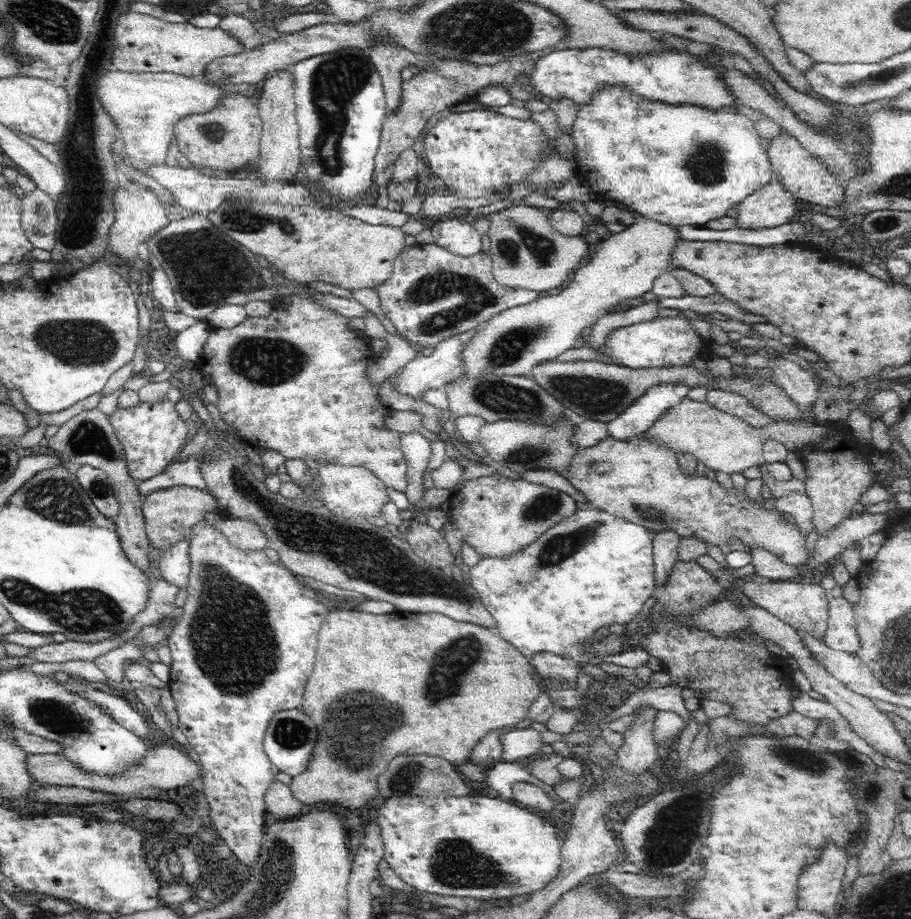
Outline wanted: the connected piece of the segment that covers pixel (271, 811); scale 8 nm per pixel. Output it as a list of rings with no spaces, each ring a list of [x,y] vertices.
[[[278,780],[266,791],[264,796],[265,810],[269,815],[274,815],[278,821],[287,821],[301,815],[302,805],[292,798],[288,786]]]

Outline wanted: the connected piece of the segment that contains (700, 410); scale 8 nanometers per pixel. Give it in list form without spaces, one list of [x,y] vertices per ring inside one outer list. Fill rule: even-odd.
[[[684,398],[678,406],[666,410],[644,435],[648,439],[660,440],[675,453],[691,452],[695,459],[715,472],[728,475],[742,473],[754,466],[765,463],[762,445],[766,439],[774,439],[787,446],[789,451],[800,448],[804,443],[824,439],[828,436],[827,428],[818,424],[803,424],[800,422],[768,423],[764,428],[752,428],[742,422],[737,416],[730,416],[717,411],[704,401]]]

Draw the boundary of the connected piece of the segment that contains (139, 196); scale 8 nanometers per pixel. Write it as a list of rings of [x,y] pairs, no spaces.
[[[122,177],[112,195],[113,223],[109,230],[109,246],[113,252],[130,264],[138,264],[141,245],[159,228],[168,224],[165,208],[158,202],[157,196],[140,182]]]

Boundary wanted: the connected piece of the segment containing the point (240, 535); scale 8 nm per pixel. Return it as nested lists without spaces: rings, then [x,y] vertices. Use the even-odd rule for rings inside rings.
[[[214,512],[204,514],[205,519],[210,523],[216,524],[216,527],[223,532],[228,540],[241,549],[264,550],[267,546],[266,533],[262,527],[252,521],[252,519],[231,519],[225,520],[222,516]]]

